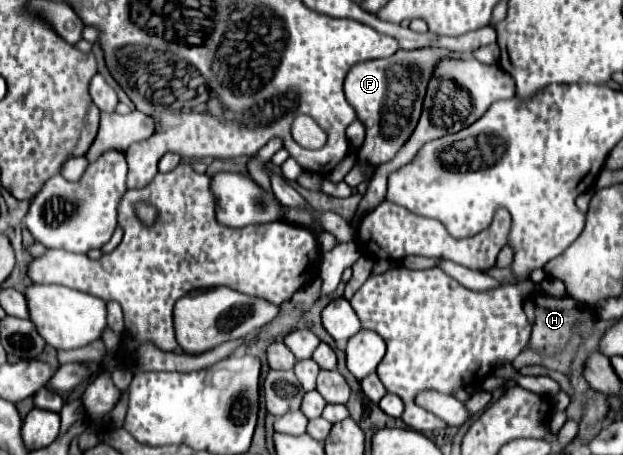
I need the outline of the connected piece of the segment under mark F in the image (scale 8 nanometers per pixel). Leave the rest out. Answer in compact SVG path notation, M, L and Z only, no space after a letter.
M424 47L416 51L400 49L388 59L360 61L348 71L344 79L344 95L352 105L352 109L356 111L356 117L366 127L366 141L358 153L360 161L382 165L388 163L398 153L398 149L406 143L408 135L414 131L420 119L426 85L432 79L436 65L442 59L456 59L456 57L458 53L438 47Z

